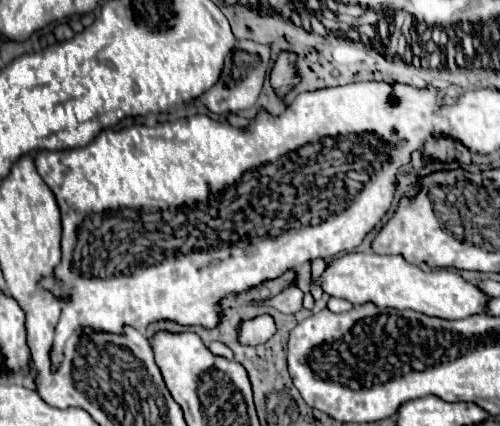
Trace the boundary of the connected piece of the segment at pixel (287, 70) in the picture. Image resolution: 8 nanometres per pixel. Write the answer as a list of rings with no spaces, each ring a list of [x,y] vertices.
[[[289,50],[279,52],[269,74],[269,82],[277,98],[285,98],[289,94],[289,88],[297,84],[297,56],[293,56],[293,52]]]

